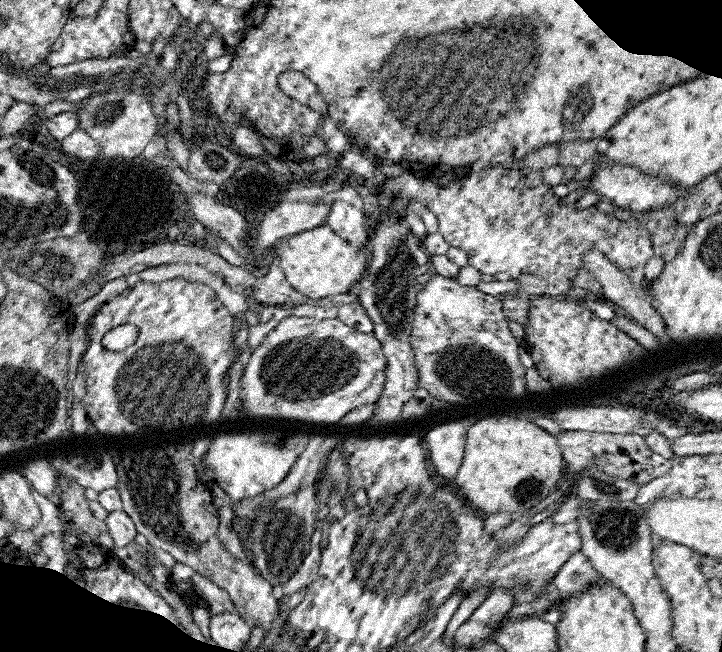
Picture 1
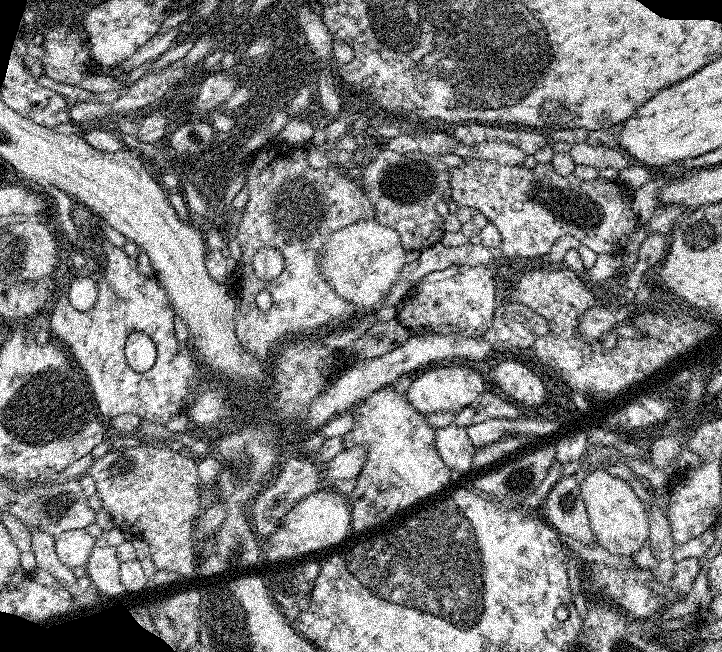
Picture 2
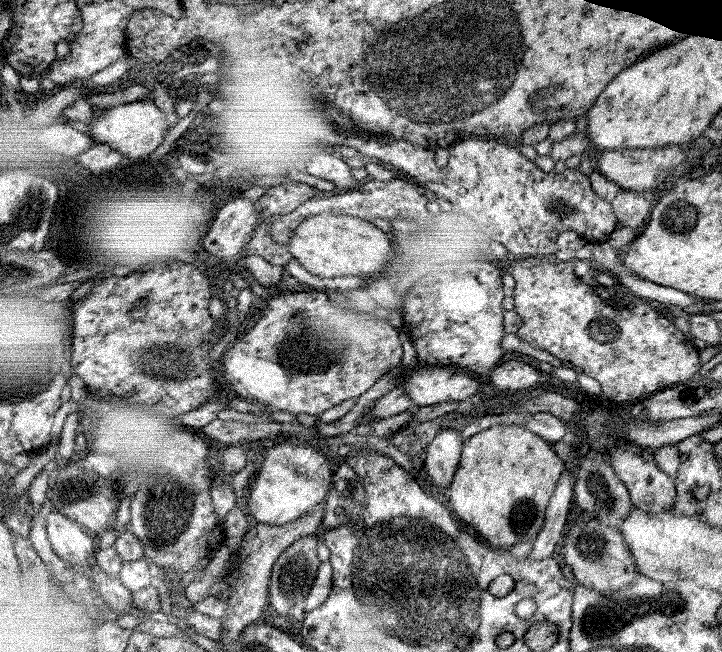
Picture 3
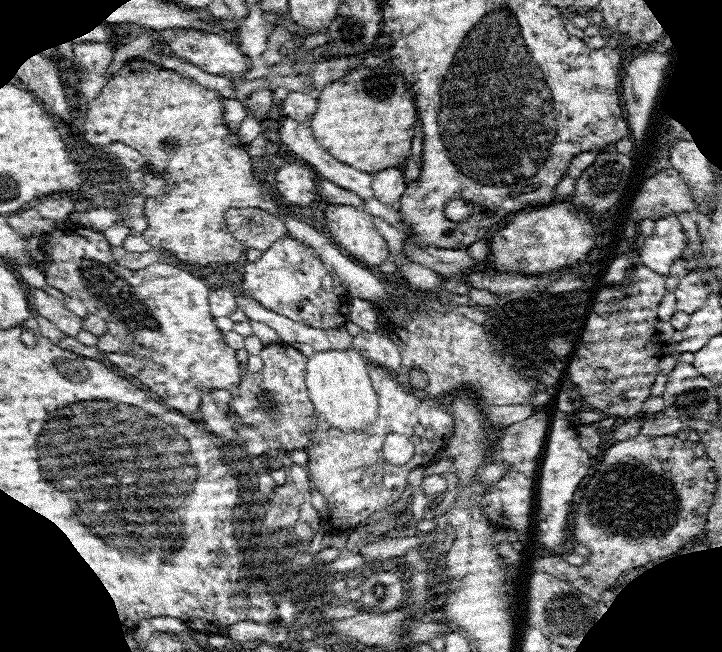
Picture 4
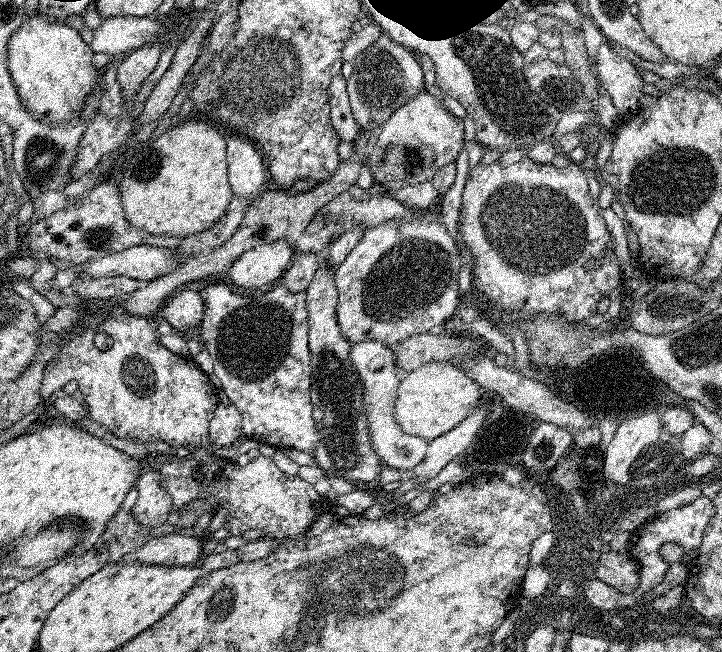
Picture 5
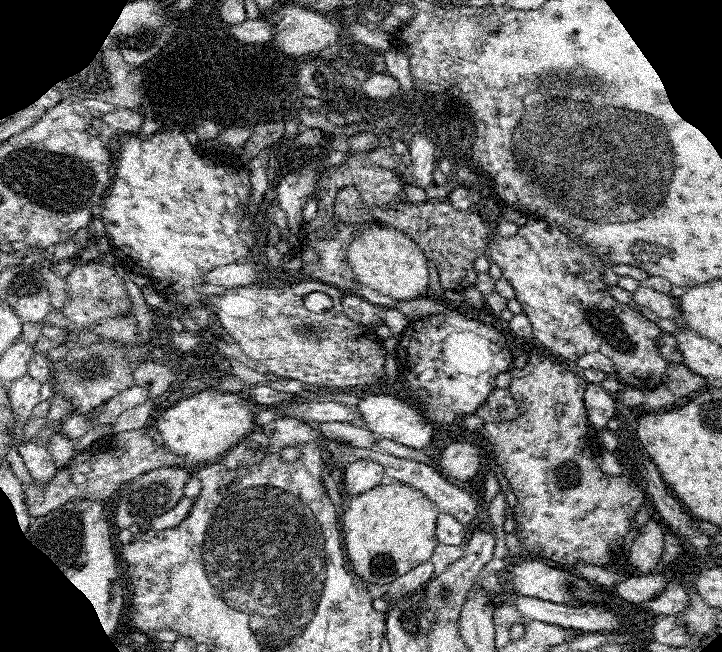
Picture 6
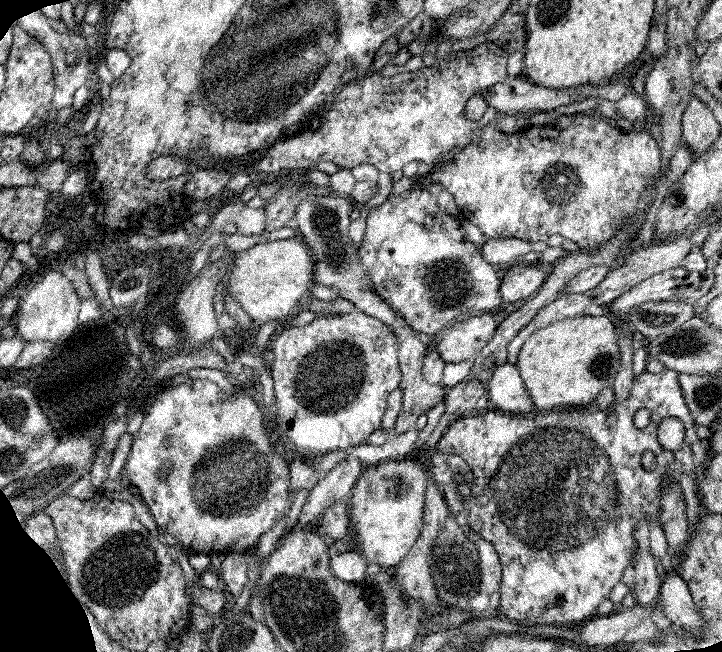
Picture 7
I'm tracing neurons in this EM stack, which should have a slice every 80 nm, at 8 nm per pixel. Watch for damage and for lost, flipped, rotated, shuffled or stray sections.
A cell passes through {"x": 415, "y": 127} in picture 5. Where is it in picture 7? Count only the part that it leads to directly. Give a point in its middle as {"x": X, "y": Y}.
{"x": 386, "y": 508}

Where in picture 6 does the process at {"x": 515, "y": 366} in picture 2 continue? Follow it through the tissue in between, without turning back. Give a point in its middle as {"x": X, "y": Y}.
{"x": 458, "y": 458}

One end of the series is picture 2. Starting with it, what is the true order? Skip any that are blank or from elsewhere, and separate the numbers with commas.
2, 4, 6, 3, 7, 1, 5

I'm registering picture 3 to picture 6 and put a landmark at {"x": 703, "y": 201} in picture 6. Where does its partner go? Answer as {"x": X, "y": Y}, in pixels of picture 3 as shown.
{"x": 558, "y": 21}

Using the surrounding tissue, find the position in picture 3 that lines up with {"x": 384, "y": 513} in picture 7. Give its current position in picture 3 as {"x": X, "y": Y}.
{"x": 276, "y": 479}

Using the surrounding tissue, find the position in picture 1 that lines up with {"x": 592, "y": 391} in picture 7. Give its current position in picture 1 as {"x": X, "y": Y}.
{"x": 501, "y": 498}

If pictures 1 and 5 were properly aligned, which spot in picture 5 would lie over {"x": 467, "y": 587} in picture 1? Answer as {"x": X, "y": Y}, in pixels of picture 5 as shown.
{"x": 185, "y": 54}

